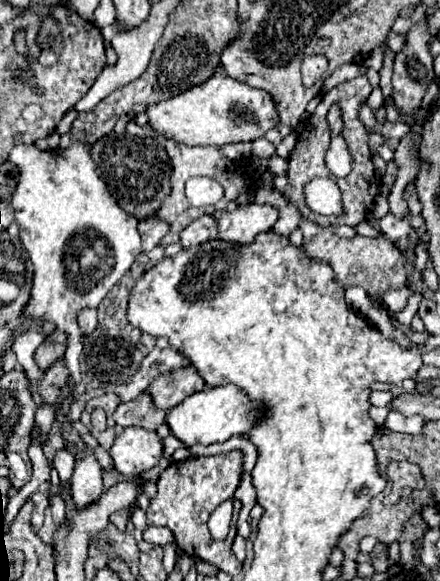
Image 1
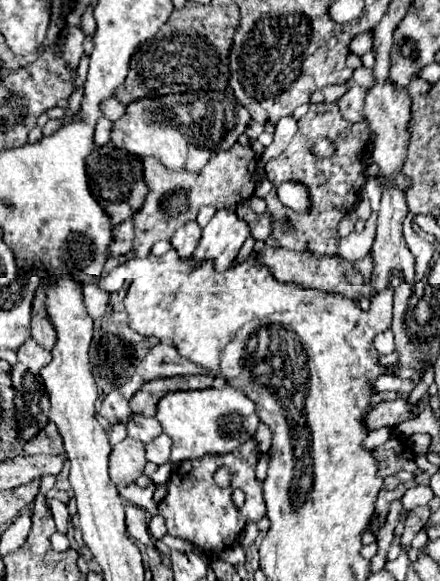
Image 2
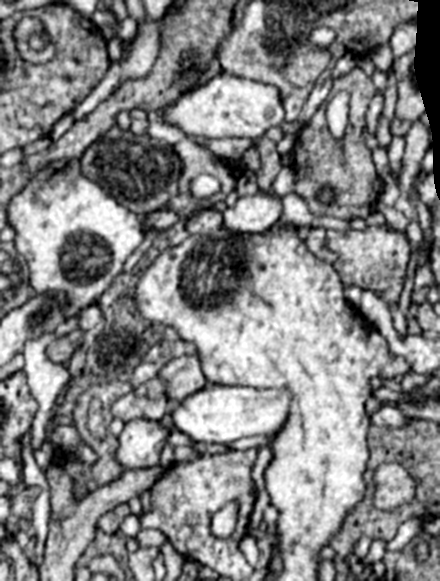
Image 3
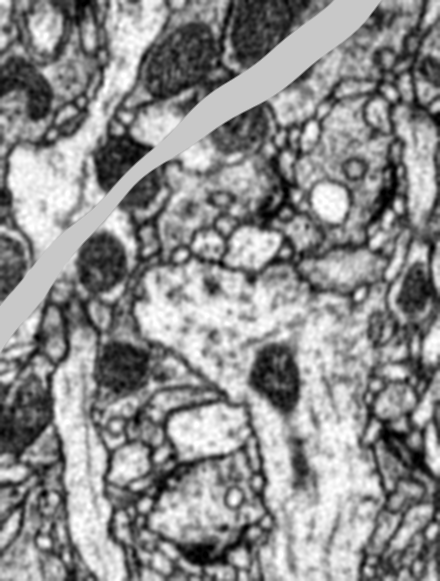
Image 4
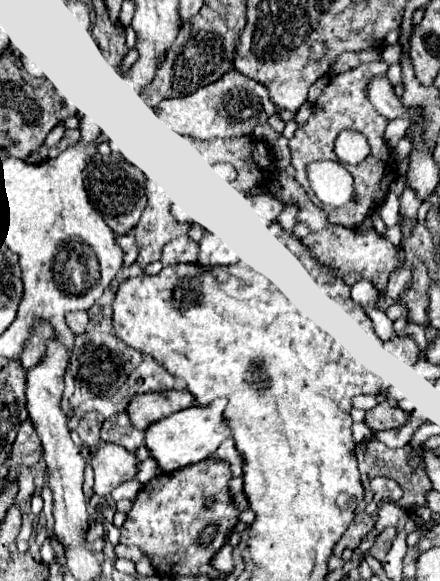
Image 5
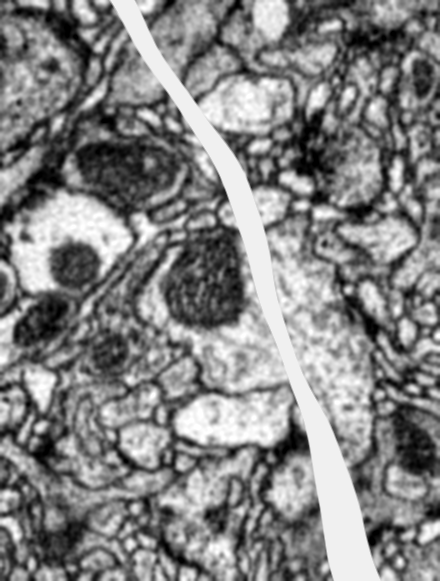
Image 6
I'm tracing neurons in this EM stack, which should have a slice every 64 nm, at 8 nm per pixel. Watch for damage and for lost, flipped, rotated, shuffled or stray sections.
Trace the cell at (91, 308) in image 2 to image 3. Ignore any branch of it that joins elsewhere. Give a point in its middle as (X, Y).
(90, 317)

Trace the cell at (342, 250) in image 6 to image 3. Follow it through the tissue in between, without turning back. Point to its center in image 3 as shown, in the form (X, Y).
(316, 240)

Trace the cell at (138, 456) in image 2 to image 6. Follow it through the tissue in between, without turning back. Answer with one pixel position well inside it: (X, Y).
(139, 443)

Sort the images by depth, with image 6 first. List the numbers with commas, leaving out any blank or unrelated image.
6, 3, 1, 5, 4, 2

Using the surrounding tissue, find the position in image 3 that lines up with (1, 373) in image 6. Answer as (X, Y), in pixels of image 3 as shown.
(5, 367)

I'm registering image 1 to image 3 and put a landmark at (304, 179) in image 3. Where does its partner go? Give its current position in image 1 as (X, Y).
(304, 181)

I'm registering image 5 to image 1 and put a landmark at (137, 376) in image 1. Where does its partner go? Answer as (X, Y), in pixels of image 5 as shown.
(125, 387)

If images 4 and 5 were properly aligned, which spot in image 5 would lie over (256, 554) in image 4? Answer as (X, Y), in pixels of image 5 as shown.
(234, 551)

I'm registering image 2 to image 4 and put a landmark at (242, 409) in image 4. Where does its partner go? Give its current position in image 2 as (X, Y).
(242, 395)

